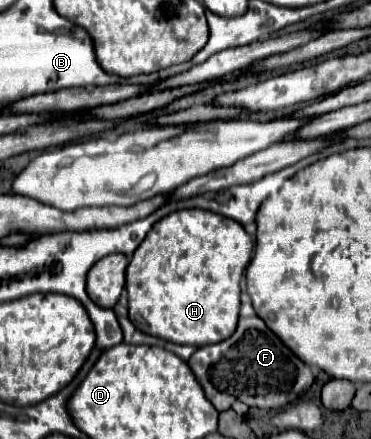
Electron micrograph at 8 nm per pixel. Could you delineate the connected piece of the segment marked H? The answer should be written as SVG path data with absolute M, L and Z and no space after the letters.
M181 209L153 225L127 267L129 317L137 329L181 345L211 345L235 333L241 279L253 255L253 239L229 217Z

